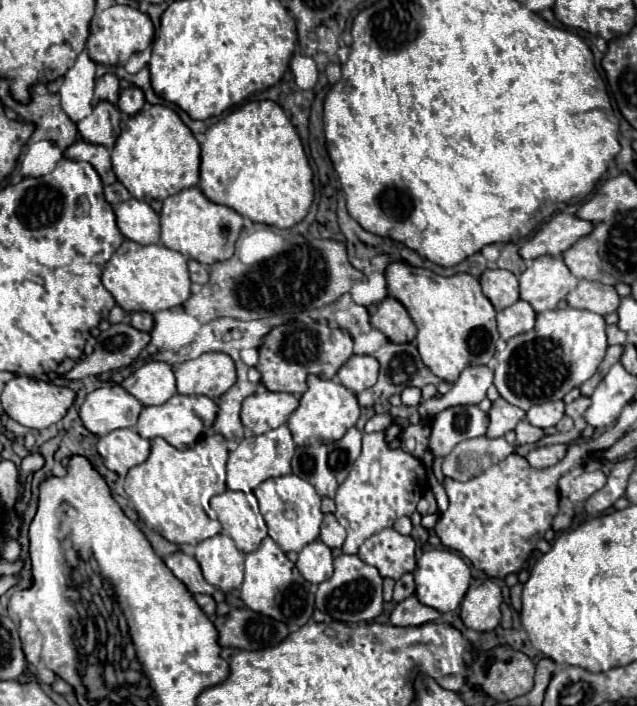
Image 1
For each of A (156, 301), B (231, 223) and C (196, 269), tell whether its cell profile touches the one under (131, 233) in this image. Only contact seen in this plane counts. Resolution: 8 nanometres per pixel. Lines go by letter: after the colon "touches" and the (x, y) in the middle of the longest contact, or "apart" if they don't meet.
A: touches (141, 244)
B: touches (160, 228)
C: apart

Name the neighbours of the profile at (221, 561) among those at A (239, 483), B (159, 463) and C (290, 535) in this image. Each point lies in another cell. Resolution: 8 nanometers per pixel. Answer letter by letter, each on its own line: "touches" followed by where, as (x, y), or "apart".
A: apart
B: touches (206, 538)
C: apart

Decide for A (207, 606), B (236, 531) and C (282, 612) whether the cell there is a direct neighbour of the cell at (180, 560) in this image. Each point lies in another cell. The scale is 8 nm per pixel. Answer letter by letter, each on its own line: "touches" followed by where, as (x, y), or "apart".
A: touches (203, 593)
B: apart
C: apart

